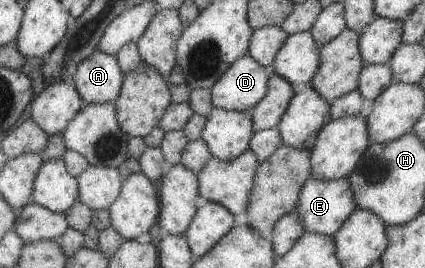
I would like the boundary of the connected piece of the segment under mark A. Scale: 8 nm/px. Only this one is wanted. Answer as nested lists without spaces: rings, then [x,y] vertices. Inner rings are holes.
[[[94,48],[86,59],[78,63],[71,80],[85,105],[112,102],[118,97],[122,78],[116,56]]]

